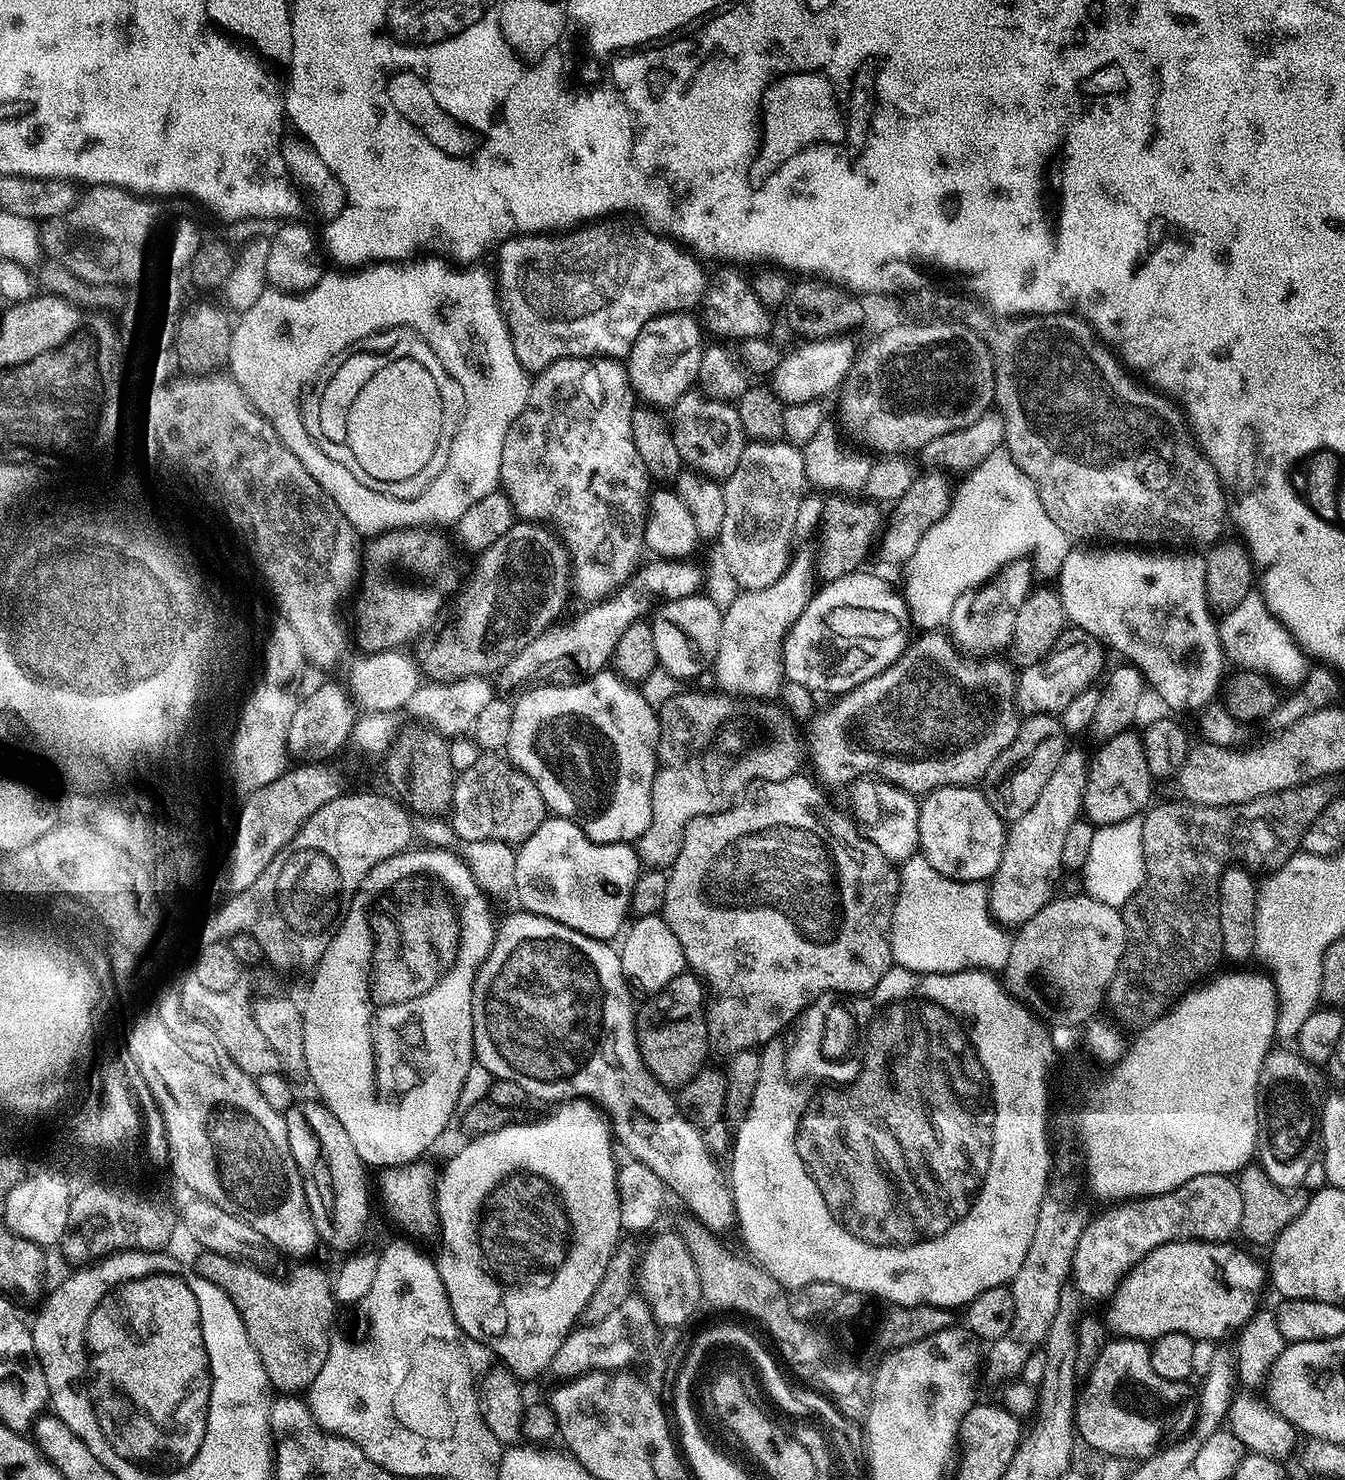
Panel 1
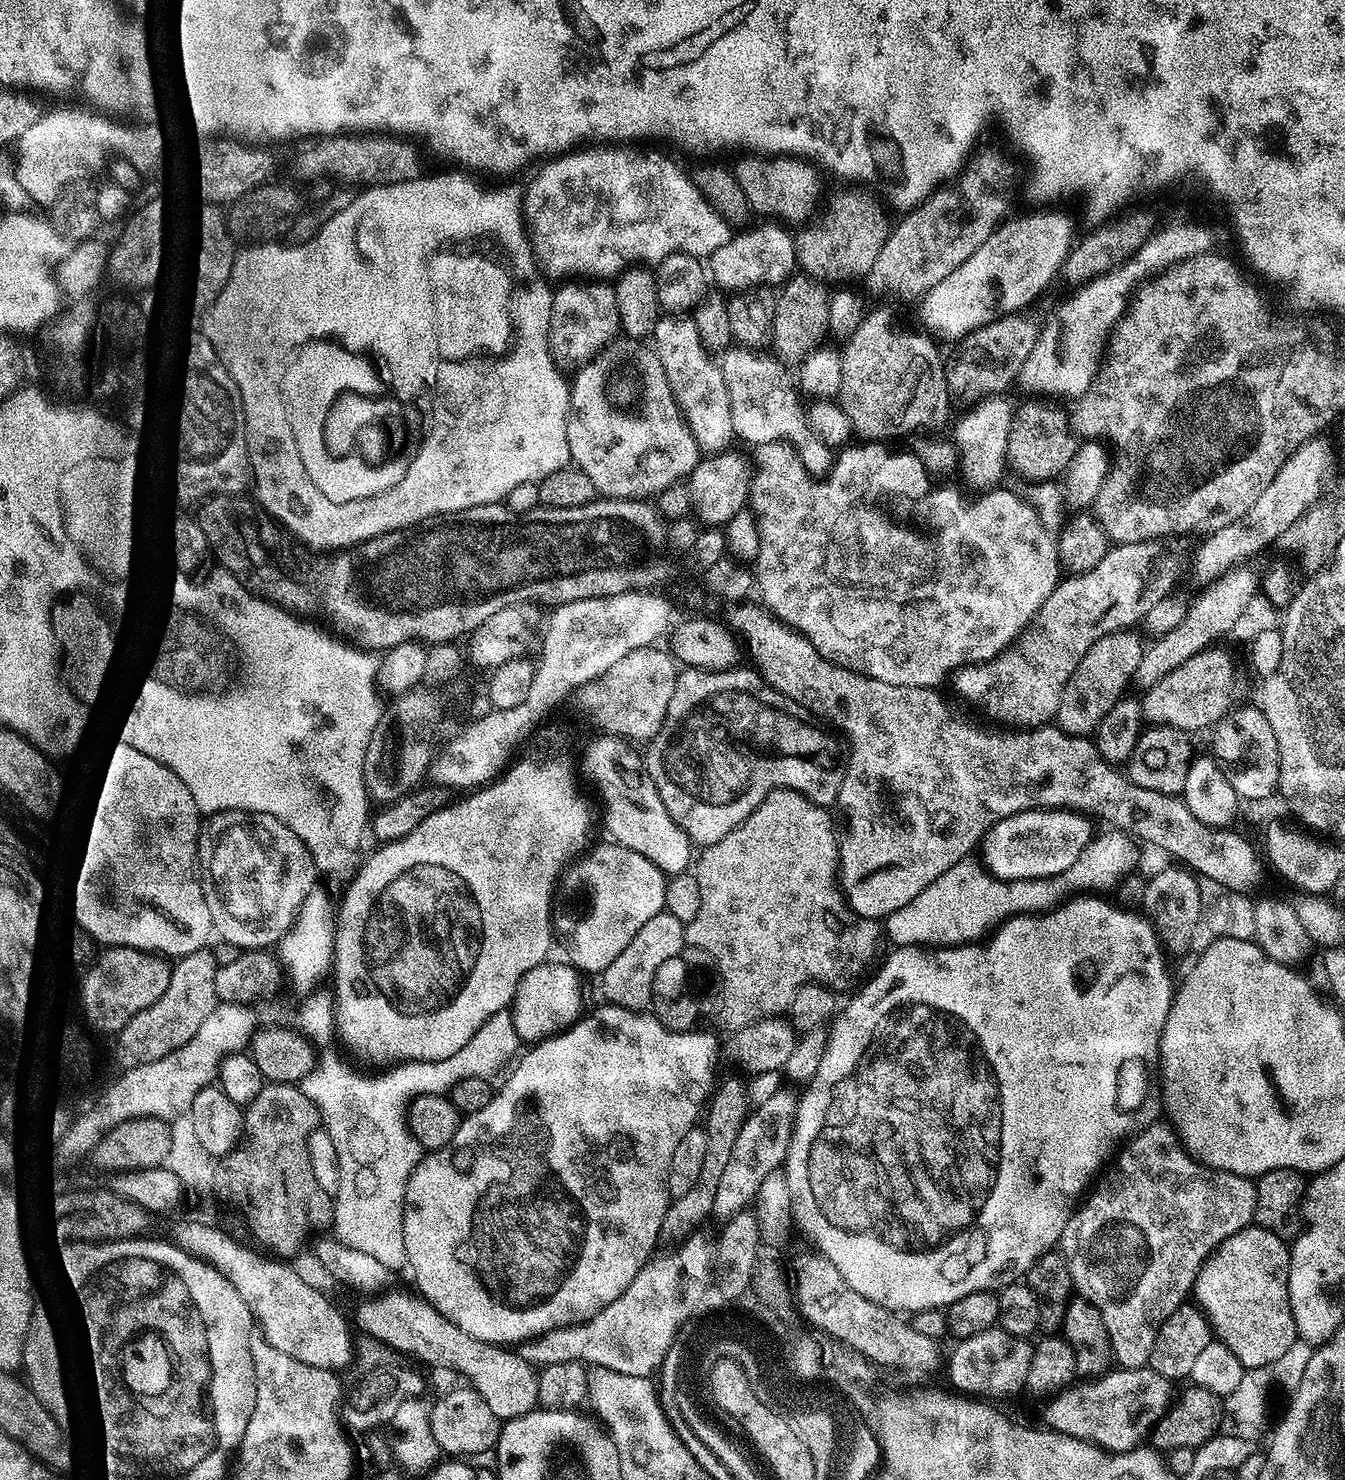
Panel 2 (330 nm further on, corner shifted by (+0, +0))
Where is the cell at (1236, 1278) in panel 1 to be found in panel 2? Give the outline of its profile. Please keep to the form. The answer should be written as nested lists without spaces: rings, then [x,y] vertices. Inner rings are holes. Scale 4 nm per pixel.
[[[1249,1226],[1222,1241],[1204,1259],[1200,1273],[1196,1275],[1195,1303],[1203,1310],[1205,1318],[1210,1322],[1215,1339],[1221,1340],[1230,1350],[1234,1350],[1234,1358],[1242,1362],[1245,1370],[1277,1361],[1298,1338],[1288,1297],[1289,1255],[1289,1245],[1279,1240],[1270,1230]]]

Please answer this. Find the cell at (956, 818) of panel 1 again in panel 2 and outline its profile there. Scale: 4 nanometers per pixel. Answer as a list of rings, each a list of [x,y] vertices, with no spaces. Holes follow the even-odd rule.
[[[1033,810],[1002,818],[984,835],[978,856],[999,880],[1041,880],[1062,874],[1094,838],[1093,821],[1076,810]]]

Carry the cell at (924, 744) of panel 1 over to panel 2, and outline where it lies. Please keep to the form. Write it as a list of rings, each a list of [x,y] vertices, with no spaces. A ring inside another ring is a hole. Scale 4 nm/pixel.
[[[1154,540],[1117,544],[1109,547],[1105,556],[1090,570],[1065,575],[1006,651],[999,652],[993,660],[987,660],[984,664],[967,664],[956,670],[950,680],[953,690],[997,725],[1012,730],[1047,725],[1055,717],[1062,690],[1086,650],[1090,650],[1090,646],[1094,646],[1094,642],[1106,634],[1139,625],[1146,612],[1169,591],[1170,585],[1163,570],[1156,568],[1156,564],[1164,560],[1164,547],[1163,543]]]

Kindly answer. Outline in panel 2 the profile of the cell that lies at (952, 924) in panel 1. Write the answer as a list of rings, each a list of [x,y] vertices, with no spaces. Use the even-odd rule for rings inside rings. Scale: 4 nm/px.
[[[1104,830],[1078,854],[1078,860],[1057,876],[1041,880],[999,880],[979,859],[969,858],[950,866],[946,874],[934,878],[918,898],[906,902],[886,917],[886,936],[901,948],[913,946],[959,946],[983,941],[1011,916],[1039,914],[1077,894],[1108,894],[1133,871],[1136,848],[1133,837]]]

